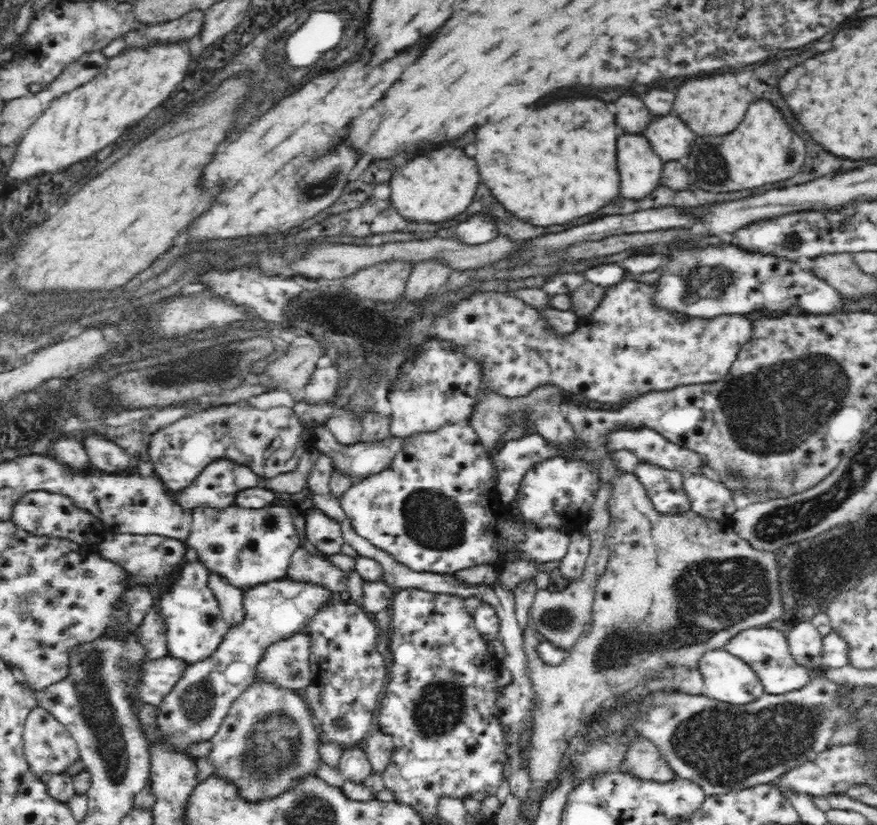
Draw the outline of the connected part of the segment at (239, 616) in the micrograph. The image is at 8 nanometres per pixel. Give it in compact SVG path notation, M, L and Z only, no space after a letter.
M211 574L209 581L221 610L221 618L226 621L230 627L244 622L246 609L244 609L244 591L227 584L220 576Z

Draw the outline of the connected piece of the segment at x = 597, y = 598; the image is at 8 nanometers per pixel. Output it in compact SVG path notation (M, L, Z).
M609 456L602 460L599 475L601 481L612 481L612 494L607 505L611 518L605 541L609 555L604 573L593 589L589 621L569 650L569 656L558 666L540 658L536 649L539 642L530 627L530 617L523 631L523 650L528 658L532 690L536 694L535 731L530 738L531 777L536 782L536 793L540 793L541 786L556 776L567 740L586 715L602 704L666 676L668 668L697 668L702 653L723 649L737 632L768 626L781 615L780 577L775 553L756 551L740 538L734 528L710 522L692 509L676 515L657 512L640 477L634 473L617 472Z

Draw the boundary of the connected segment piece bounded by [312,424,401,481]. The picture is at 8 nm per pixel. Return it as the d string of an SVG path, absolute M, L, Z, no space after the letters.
M319 424L313 428L312 436L315 438L312 444L318 449L320 454L331 458L333 472L352 476L358 481L369 477L372 473L377 473L386 468L396 452L401 447L401 439L392 436L386 440L372 443L358 443L353 445L340 444L336 437L330 432L325 424Z

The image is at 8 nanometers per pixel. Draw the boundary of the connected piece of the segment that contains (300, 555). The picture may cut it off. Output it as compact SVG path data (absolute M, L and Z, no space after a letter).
M303 547L294 550L287 578L297 582L322 584L336 594L348 592L349 576L328 558L307 552Z

